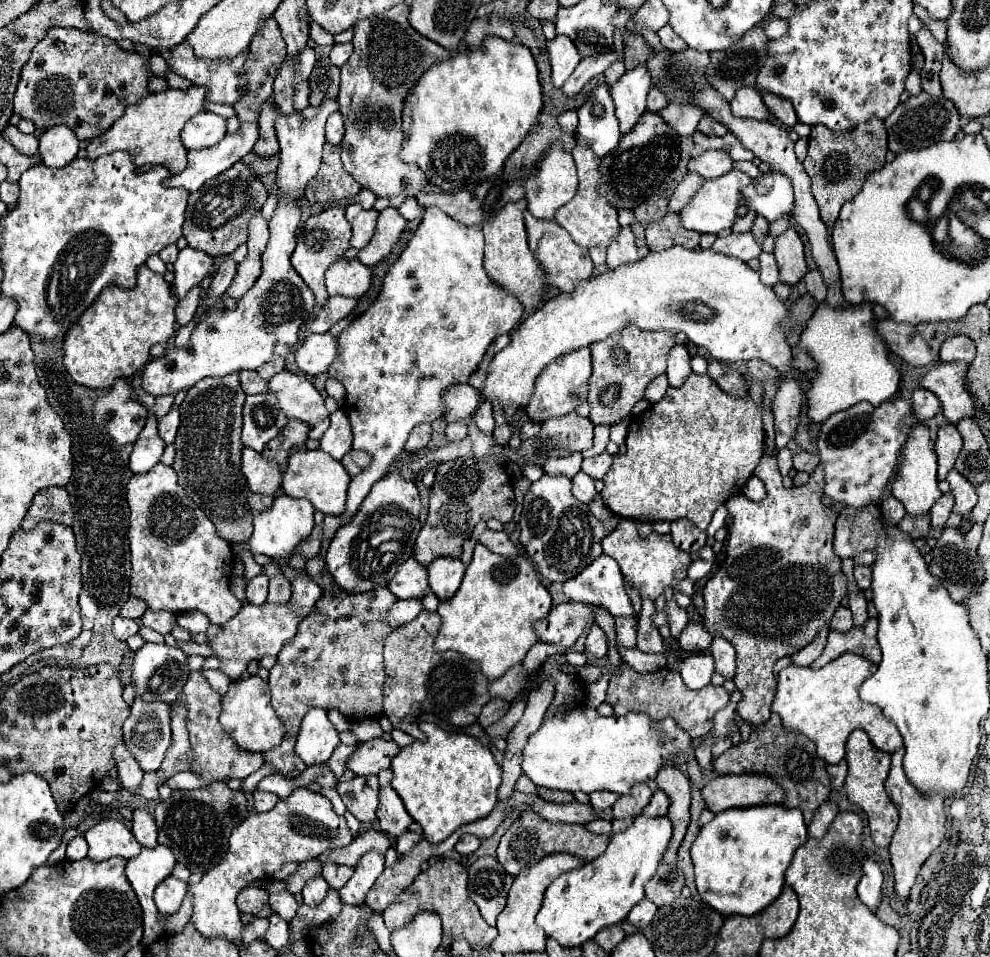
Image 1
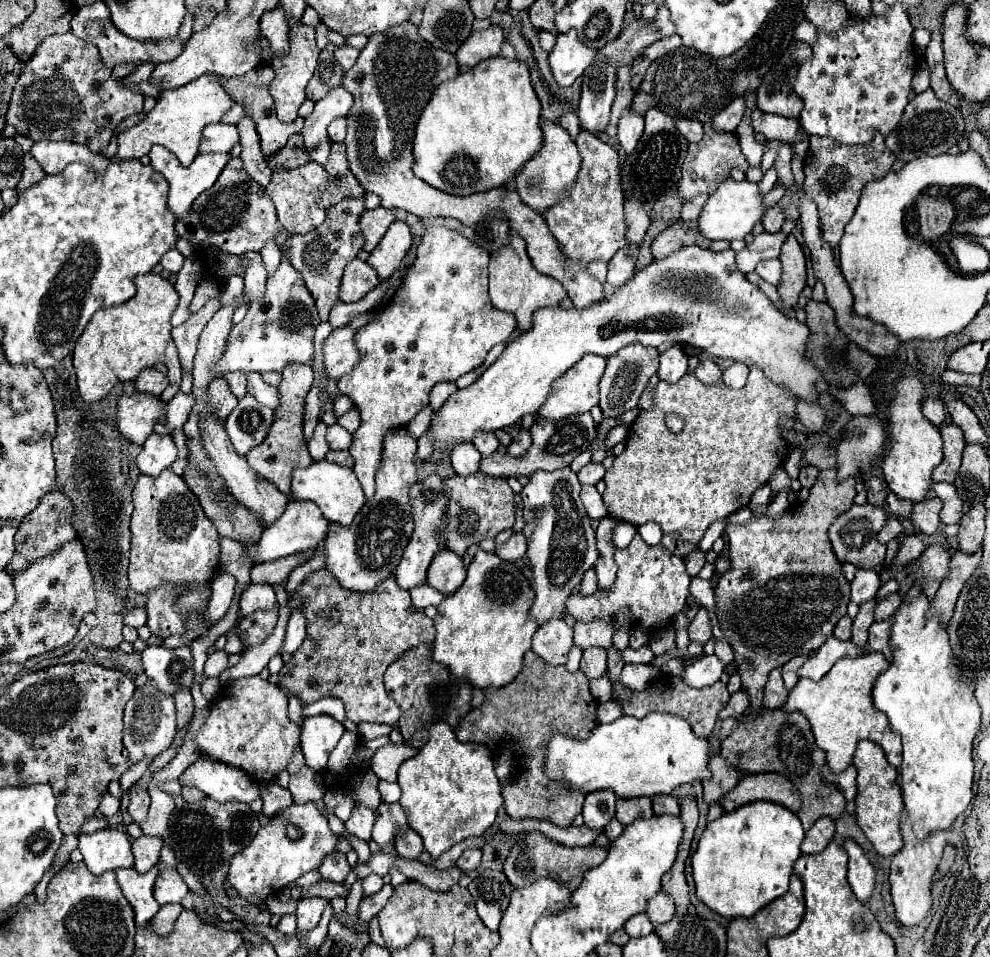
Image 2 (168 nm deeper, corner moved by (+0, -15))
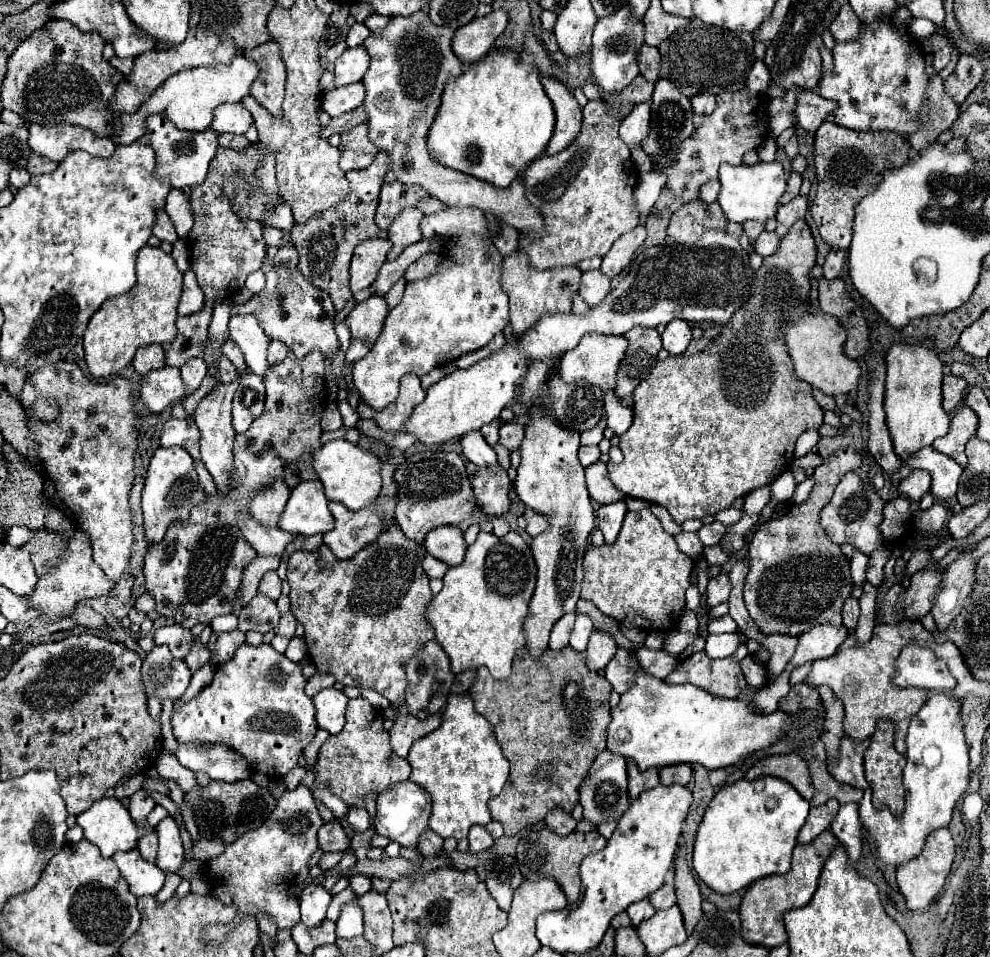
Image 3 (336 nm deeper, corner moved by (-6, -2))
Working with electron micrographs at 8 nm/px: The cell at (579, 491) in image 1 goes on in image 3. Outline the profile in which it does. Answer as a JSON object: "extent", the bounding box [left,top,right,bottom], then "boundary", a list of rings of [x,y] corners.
{"extent":[586,461,626,503],"boundary":[[[596,461],[594,465],[586,467],[586,481],[588,481],[588,491],[590,497],[596,499],[598,503],[614,503],[620,499],[626,499],[626,495],[622,491],[618,491],[614,487],[614,483],[608,477],[608,469],[606,463]]]}

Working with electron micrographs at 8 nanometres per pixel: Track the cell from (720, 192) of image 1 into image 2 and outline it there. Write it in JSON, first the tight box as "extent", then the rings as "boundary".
{"extent":[698,178,764,240],"boundary":[[[726,178],[724,182],[720,182],[718,190],[708,196],[708,202],[704,204],[698,218],[698,230],[708,240],[742,240],[746,234],[752,232],[752,226],[762,218],[762,214],[764,206],[762,196],[758,192],[758,184]]]}

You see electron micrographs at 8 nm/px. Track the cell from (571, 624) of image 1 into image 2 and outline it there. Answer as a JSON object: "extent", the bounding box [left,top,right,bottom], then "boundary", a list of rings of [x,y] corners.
{"extent":[532,618,572,664],"boundary":[[[560,618],[548,620],[536,630],[532,650],[548,664],[566,664],[568,652],[572,650],[572,626]]]}

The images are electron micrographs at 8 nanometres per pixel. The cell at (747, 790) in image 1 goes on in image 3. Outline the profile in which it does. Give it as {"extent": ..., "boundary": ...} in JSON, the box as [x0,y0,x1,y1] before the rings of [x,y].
{"extent":[746,753,814,799],"boundary":[[[786,753],[786,755],[768,755],[764,759],[758,759],[748,771],[746,771],[746,779],[754,781],[762,775],[772,775],[778,779],[788,781],[792,787],[796,787],[796,791],[804,797],[804,799],[812,799],[814,795],[814,785],[810,781],[810,773],[808,773],[808,765],[806,761],[796,755],[796,753]]]}

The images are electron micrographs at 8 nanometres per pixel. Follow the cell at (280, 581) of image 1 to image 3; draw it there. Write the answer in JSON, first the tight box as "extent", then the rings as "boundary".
{"extent":[238,595,280,633],"boundary":[[[256,595],[248,605],[242,607],[238,615],[238,629],[248,633],[248,631],[260,631],[268,633],[278,625],[280,611],[272,599],[266,595]]]}

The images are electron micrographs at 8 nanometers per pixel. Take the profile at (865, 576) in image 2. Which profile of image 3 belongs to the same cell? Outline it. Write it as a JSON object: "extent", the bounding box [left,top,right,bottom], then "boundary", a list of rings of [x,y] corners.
{"extent":[850,551,868,585],"boundary":[[[854,551],[852,559],[850,559],[850,567],[852,567],[852,579],[856,585],[864,585],[866,579],[864,579],[864,573],[866,573],[866,567],[868,567],[868,557],[860,551]]]}

